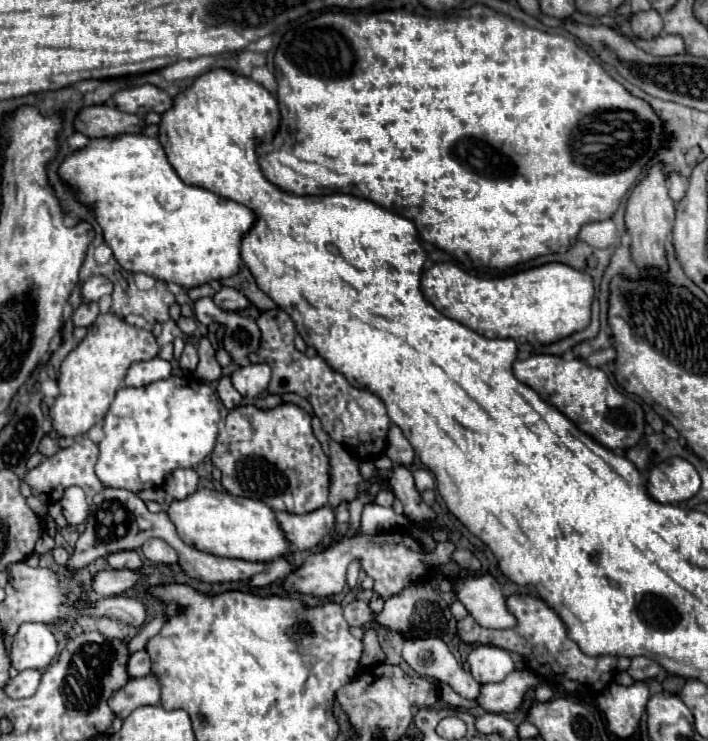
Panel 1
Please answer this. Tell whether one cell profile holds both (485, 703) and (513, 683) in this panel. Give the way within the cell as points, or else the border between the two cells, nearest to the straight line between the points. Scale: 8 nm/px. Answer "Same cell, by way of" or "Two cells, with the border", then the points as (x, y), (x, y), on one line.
Same cell, by way of (489, 697)

